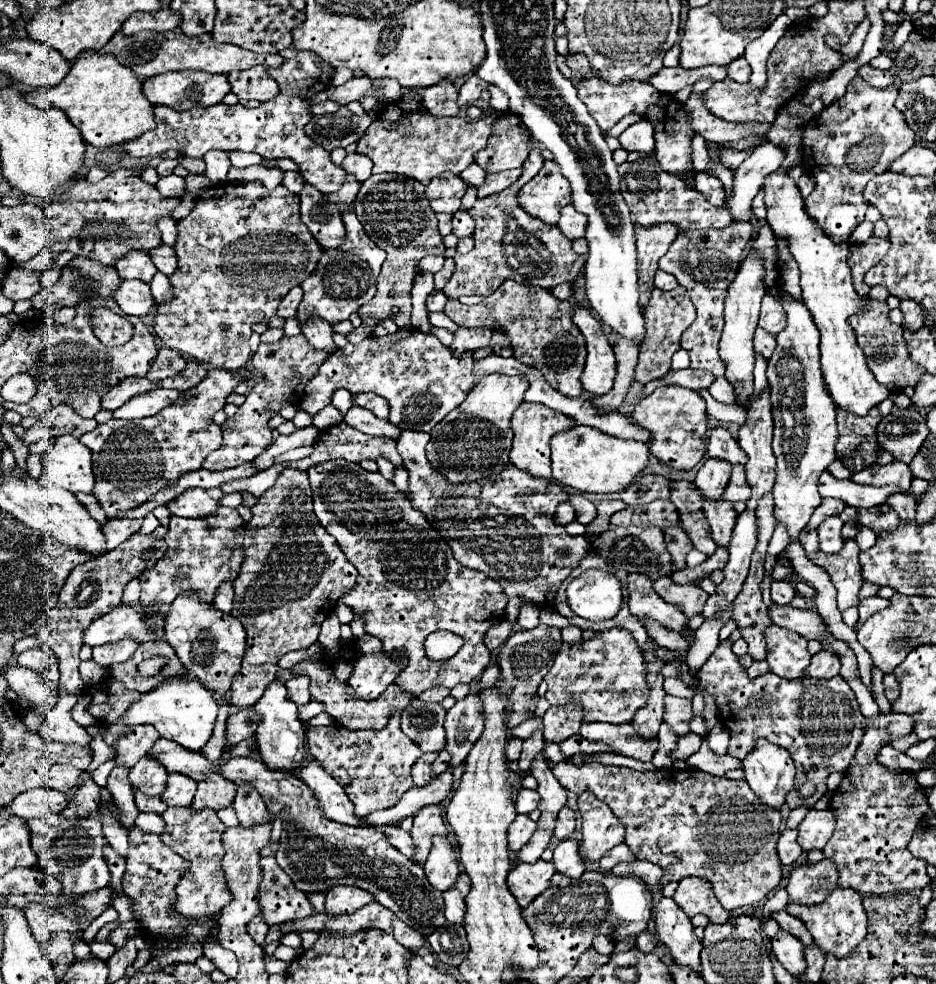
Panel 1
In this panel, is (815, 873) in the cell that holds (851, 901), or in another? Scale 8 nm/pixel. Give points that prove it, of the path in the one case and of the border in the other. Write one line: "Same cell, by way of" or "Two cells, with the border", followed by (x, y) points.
Two cells, with the border (789, 900), (797, 901), (798, 903), (807, 906), (819, 905), (828, 898), (828, 895), (832, 894), (832, 891), (834, 891), (836, 887), (839, 886)

